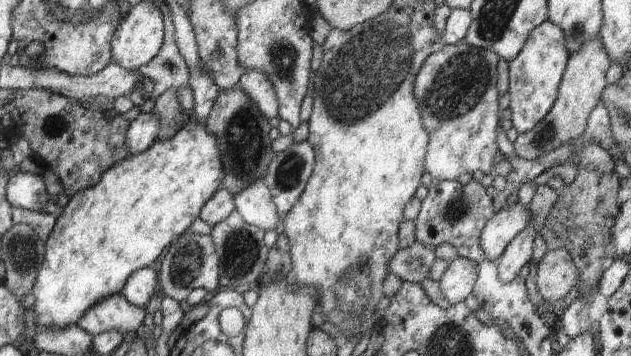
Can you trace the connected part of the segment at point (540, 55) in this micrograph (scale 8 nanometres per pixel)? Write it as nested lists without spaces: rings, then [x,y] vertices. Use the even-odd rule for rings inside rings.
[[[547,19],[537,29],[531,31],[521,53],[515,57],[515,60],[508,63],[511,120],[519,134],[531,131],[551,111],[557,100],[559,85],[569,59],[570,54],[565,46],[563,31]]]

